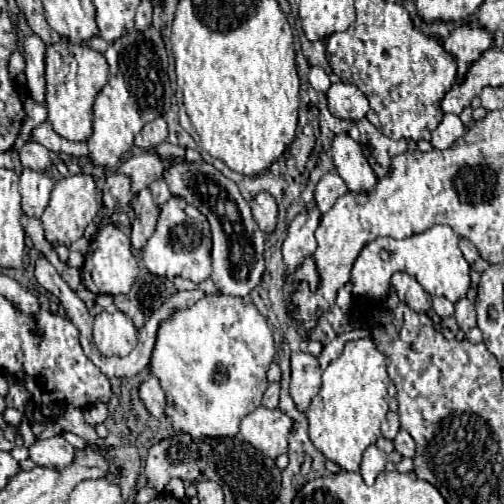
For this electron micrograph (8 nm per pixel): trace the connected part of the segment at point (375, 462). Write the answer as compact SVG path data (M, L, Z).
M369 445L363 453L363 461L361 461L361 475L363 475L363 481L367 485L373 485L375 483L375 477L385 469L385 463L387 463L387 455L377 449L377 445Z

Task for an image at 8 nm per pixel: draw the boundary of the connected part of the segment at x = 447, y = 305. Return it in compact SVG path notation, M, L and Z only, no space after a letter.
M433 297L433 311L445 319L445 317L451 317L453 315L453 303L449 299L443 299L443 297Z

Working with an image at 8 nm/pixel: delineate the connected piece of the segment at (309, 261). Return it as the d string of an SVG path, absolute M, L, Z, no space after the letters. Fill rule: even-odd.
M307 257L305 263L297 269L295 279L293 279L293 285L297 285L299 281L307 281L311 289L317 287L317 283L319 283L319 275L317 275L317 269L315 269L315 261L313 261L313 257Z

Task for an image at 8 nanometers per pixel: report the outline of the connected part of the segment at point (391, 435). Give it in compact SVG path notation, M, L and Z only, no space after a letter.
M389 411L387 417L385 417L385 421L381 423L381 433L383 433L387 439L395 439L397 431L399 431L399 417L397 417L397 413Z

